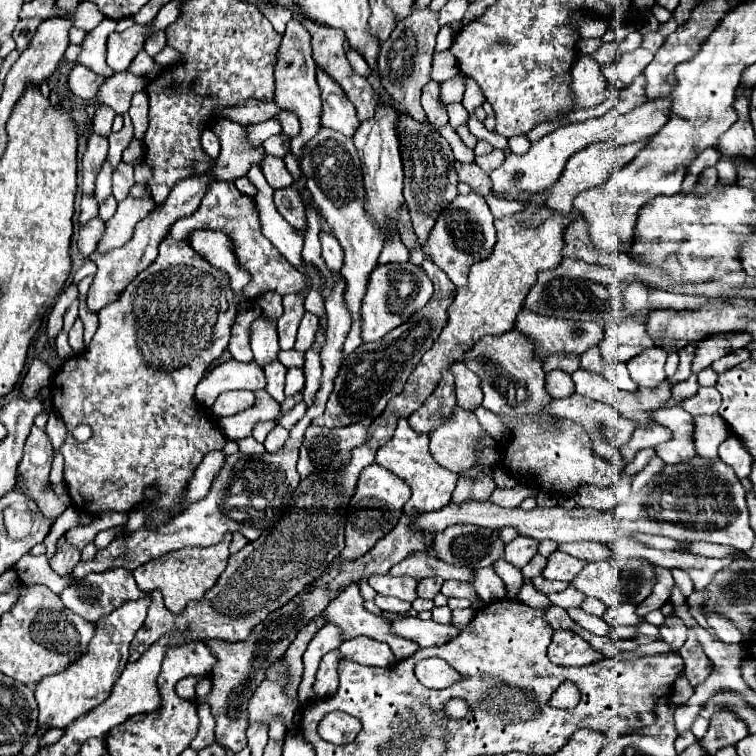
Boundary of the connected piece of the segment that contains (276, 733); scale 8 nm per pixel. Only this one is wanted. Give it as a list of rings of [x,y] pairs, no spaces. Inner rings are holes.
[[[275,716],[275,718],[271,720],[269,736],[275,738],[275,740],[281,740],[281,738],[285,738],[285,732],[287,732],[287,728],[285,728],[285,724],[283,724],[283,718],[281,718],[281,716]]]

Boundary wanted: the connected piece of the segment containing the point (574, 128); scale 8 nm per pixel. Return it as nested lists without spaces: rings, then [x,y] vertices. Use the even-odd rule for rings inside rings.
[[[639,76],[637,82],[633,82],[631,86],[623,88],[619,92],[619,100],[617,104],[603,116],[587,120],[587,122],[575,122],[569,126],[561,126],[555,132],[547,134],[545,138],[541,138],[539,142],[535,142],[527,154],[523,156],[515,156],[509,154],[505,158],[505,162],[495,168],[489,176],[493,182],[493,192],[505,192],[511,198],[515,198],[519,192],[531,190],[531,192],[543,192],[549,186],[553,186],[557,182],[557,178],[561,176],[561,168],[565,168],[565,160],[587,148],[589,144],[595,142],[603,142],[603,140],[613,140],[617,144],[631,144],[631,142],[647,142],[651,140],[657,130],[661,130],[661,124],[665,124],[669,120],[669,108],[671,108],[671,96],[665,98],[657,98],[657,100],[643,100],[643,90],[645,90],[645,78]]]

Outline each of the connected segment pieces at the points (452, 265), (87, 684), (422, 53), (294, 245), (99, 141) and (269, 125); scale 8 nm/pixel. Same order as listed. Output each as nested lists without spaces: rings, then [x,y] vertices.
[[[469,192],[465,196],[457,196],[439,216],[437,224],[433,226],[433,232],[427,240],[427,246],[423,248],[425,254],[433,256],[435,264],[439,264],[439,268],[443,272],[447,272],[449,280],[455,286],[465,286],[467,284],[467,274],[469,268],[475,262],[487,260],[493,252],[493,246],[497,242],[495,236],[495,218],[487,206],[487,202],[477,196],[475,192]]]
[[[143,596],[139,600],[129,600],[121,604],[117,610],[107,614],[105,618],[95,622],[95,636],[89,642],[87,652],[69,664],[65,672],[45,676],[45,680],[37,682],[35,698],[39,704],[39,726],[51,726],[51,728],[65,728],[85,712],[93,710],[95,706],[103,704],[121,672],[127,666],[129,656],[129,644],[135,636],[135,632],[141,628],[145,620],[145,612],[149,606],[151,596]]]
[[[413,10],[407,18],[399,20],[395,30],[391,32],[389,40],[381,44],[381,52],[377,54],[377,72],[381,80],[383,92],[407,114],[411,114],[417,122],[425,122],[425,110],[421,108],[421,88],[431,80],[431,56],[435,50],[435,36],[439,32],[437,14],[425,10]]]
[[[251,168],[247,178],[257,186],[257,208],[261,212],[261,228],[265,232],[265,236],[275,244],[275,248],[287,258],[291,260],[293,266],[297,266],[302,274],[305,274],[306,285],[300,294],[307,295],[311,288],[311,280],[303,268],[301,262],[301,250],[303,250],[303,236],[277,212],[275,204],[273,204],[273,188],[269,188],[269,184],[265,182],[265,176],[261,172],[261,168]]]
[[[91,134],[87,142],[87,150],[83,154],[83,192],[93,194],[95,188],[95,176],[101,168],[101,164],[107,158],[107,138],[99,134]]]
[[[267,120],[267,122],[261,122],[261,124],[249,124],[249,140],[253,140],[253,144],[265,142],[273,134],[281,134],[279,120]]]

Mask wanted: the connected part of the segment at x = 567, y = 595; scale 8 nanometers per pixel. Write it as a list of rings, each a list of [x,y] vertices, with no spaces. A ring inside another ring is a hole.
[[[569,584],[567,590],[563,592],[557,592],[557,594],[551,594],[549,600],[555,604],[555,606],[561,606],[561,608],[571,608],[571,606],[581,606],[581,602],[585,600],[585,594],[579,592],[575,586]]]

